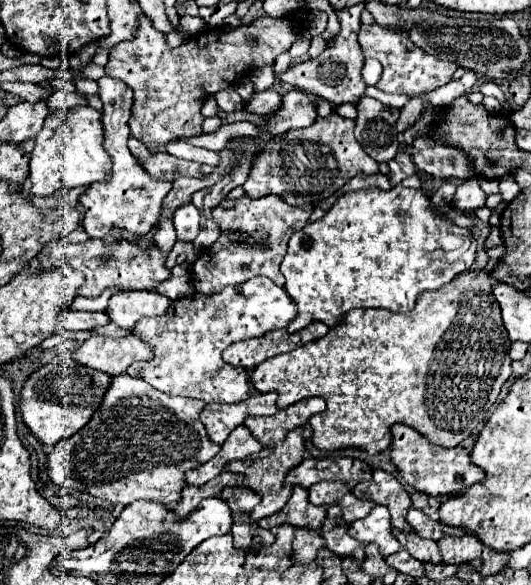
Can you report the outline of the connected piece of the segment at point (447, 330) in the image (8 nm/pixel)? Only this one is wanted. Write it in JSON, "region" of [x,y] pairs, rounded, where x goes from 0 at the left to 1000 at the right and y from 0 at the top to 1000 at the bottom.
{"region":[[[876,463],[846,487],[793,501],[782,528],[770,535],[665,528],[665,535],[650,538],[646,556],[620,562],[605,583],[559,593],[552,603],[484,624],[473,638],[473,655],[484,672],[522,668],[525,699],[578,679],[612,682],[612,706],[586,716],[586,754],[605,771],[669,764],[695,778],[718,774],[733,764],[733,740],[744,723],[789,737],[812,761],[853,768],[913,720],[913,709],[925,706],[936,689],[947,655],[962,644],[962,583],[944,556],[944,528],[925,501],[928,487],[936,487],[936,480],[923,465]]]}

